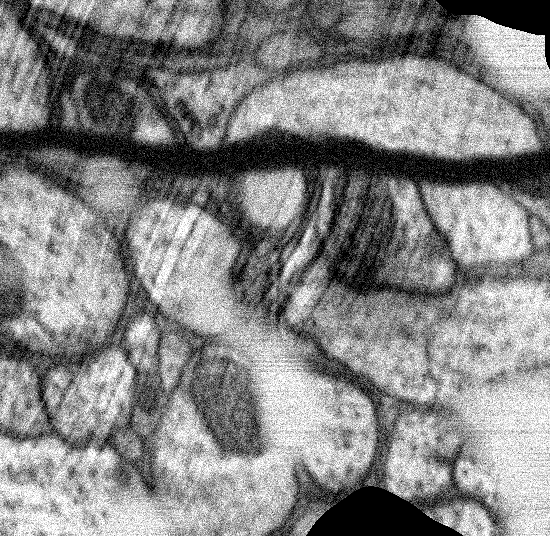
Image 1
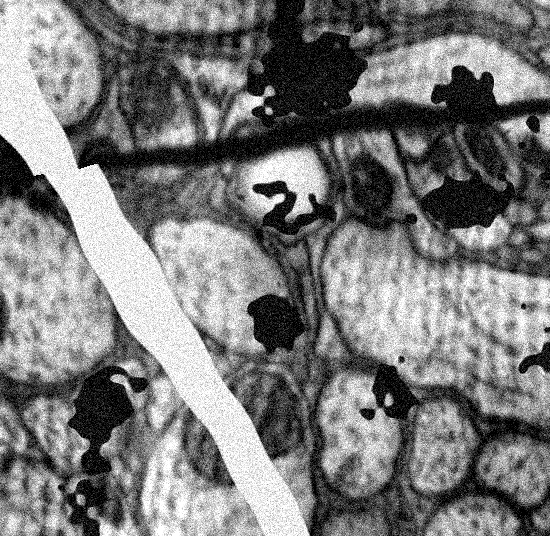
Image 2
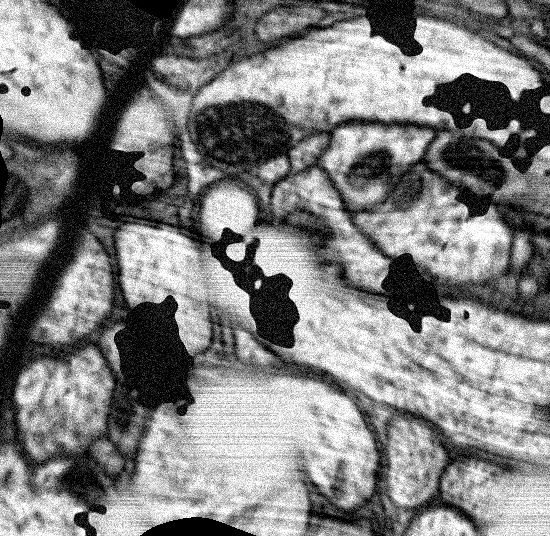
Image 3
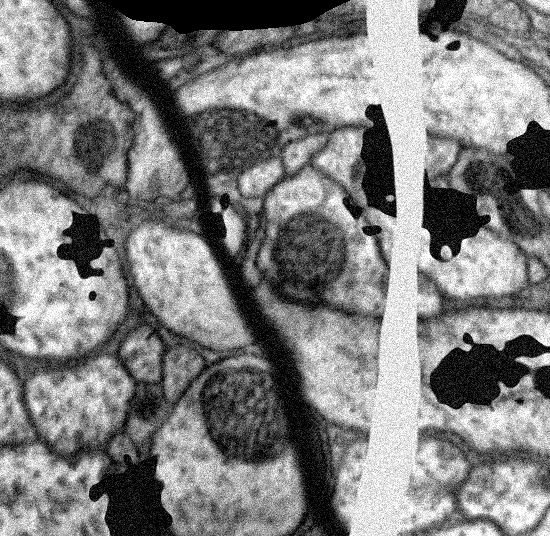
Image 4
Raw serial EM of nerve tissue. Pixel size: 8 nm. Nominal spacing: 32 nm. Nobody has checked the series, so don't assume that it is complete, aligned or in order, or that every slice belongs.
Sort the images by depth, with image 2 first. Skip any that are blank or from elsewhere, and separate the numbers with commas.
2, 3, 4, 1

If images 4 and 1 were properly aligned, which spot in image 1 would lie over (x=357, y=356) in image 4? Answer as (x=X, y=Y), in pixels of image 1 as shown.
(x=406, y=333)

